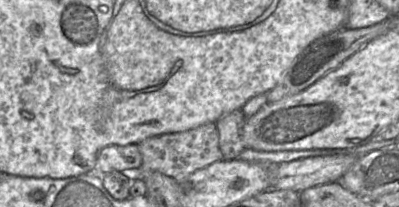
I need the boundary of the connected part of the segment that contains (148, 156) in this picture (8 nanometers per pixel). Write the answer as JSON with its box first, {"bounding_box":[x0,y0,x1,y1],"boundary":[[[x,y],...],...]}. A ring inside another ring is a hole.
{"bounding_box":[138,123,222,182],"boundary":[[[206,123],[183,132],[149,137],[138,144],[142,165],[140,172],[160,172],[182,182],[193,172],[222,160],[216,123]]]}

